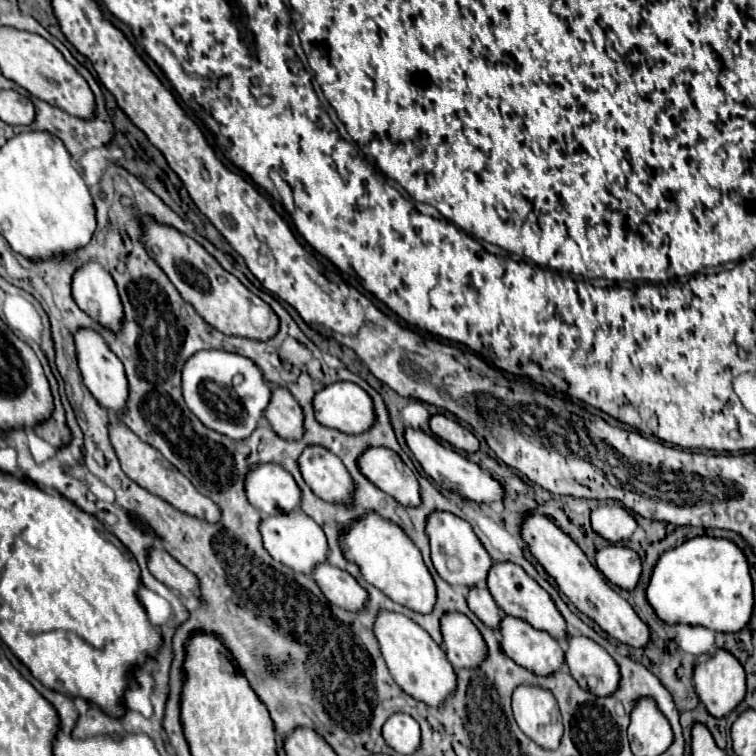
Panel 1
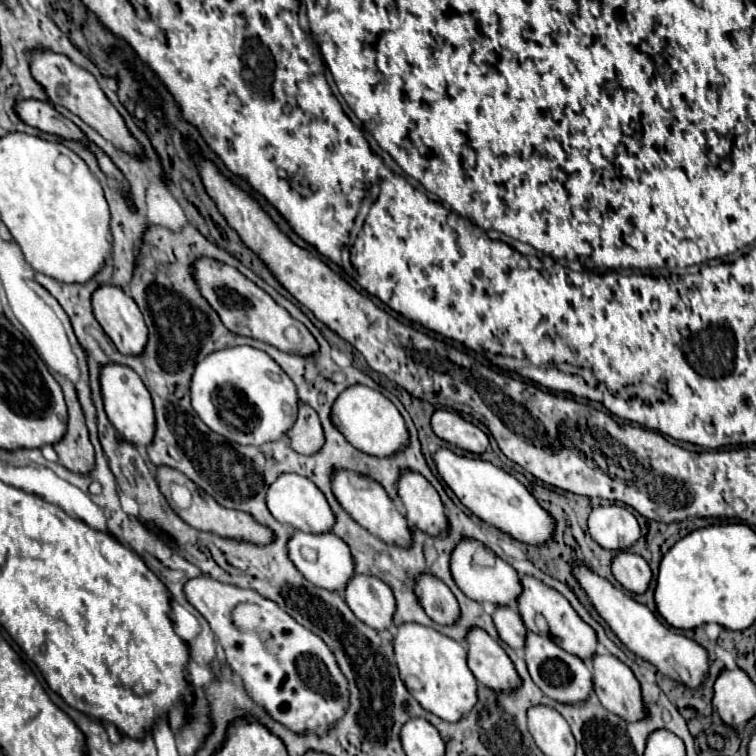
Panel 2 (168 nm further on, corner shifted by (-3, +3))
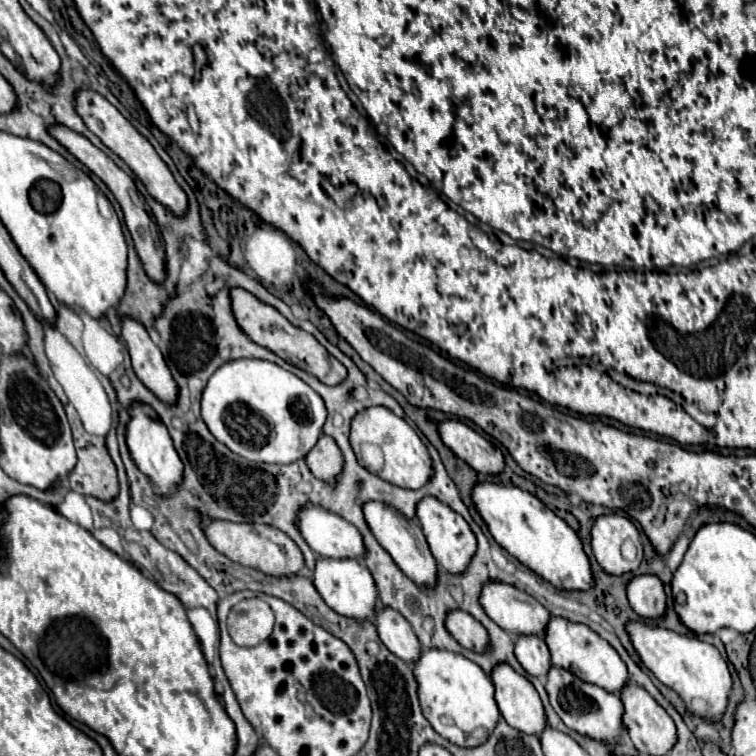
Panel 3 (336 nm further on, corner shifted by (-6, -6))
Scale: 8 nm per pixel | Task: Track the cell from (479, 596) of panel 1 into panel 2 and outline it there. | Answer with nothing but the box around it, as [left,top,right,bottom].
[493,608,527,650]

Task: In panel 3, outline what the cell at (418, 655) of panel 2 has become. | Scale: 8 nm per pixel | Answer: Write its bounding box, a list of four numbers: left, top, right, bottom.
[412,647,500,747]

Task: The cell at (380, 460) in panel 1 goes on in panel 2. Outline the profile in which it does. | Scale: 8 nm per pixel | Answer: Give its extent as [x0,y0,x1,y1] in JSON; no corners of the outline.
[399,472,449,536]

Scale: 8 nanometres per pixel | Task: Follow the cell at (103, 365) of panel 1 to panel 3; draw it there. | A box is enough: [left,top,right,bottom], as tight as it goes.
[126,405,184,495]

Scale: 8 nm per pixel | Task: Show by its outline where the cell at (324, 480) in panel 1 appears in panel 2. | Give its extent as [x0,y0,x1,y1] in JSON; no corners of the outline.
[333,472,413,548]

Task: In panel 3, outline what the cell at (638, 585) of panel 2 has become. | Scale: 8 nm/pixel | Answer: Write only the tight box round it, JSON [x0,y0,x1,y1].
[626,575,666,619]

